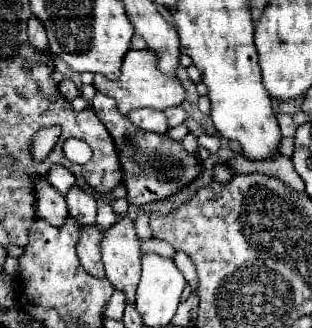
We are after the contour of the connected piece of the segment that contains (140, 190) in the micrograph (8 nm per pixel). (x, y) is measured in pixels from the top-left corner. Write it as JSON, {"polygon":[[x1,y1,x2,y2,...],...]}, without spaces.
{"polygon":[[96,92,92,100,92,108,96,116,102,120,110,136,114,138,114,146,118,150,118,160,122,166,122,184,126,186,126,200,134,206,144,206,148,202,166,200,174,194,178,194,182,188,186,188,192,180,198,178,202,170,202,160,198,154,190,154,184,150,182,142,176,142,168,138,166,134,156,132,144,132,138,126,134,126,128,116,120,114,116,108,114,98,108,98,106,94]]}

